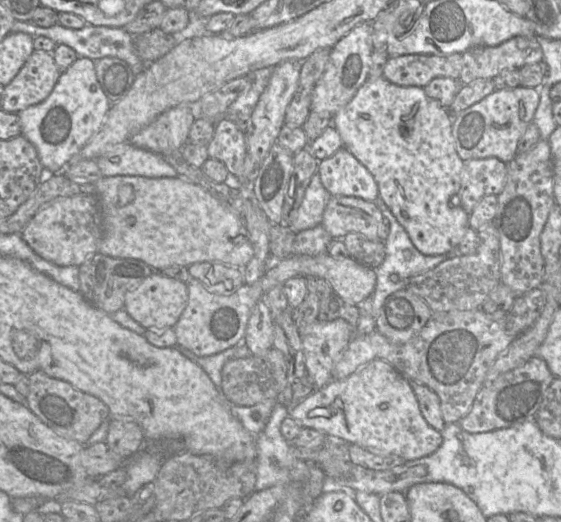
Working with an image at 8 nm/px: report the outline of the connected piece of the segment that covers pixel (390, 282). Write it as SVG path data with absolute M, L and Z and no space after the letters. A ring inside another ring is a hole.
M378 197L374 203L378 206L383 217L388 220L390 225L389 236L385 240L385 259L383 263L375 269L376 286L372 294L372 316L374 319L377 319L387 297L397 291L406 289L406 285L412 277L432 270L445 260L451 259L461 254L459 253L459 249L457 247L453 251L443 255L423 255L414 247L409 235L397 221L384 201Z

